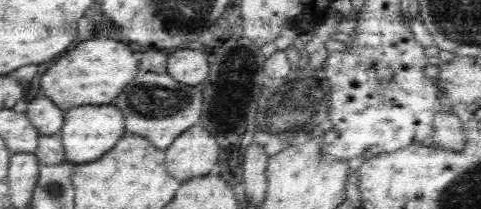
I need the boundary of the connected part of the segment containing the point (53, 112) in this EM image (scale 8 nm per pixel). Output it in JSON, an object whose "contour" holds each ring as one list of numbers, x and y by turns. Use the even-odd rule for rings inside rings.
{"contour":[[47,97,33,99,26,108,26,117,31,124,39,131,39,134,55,134,61,132,64,125,63,111]]}

